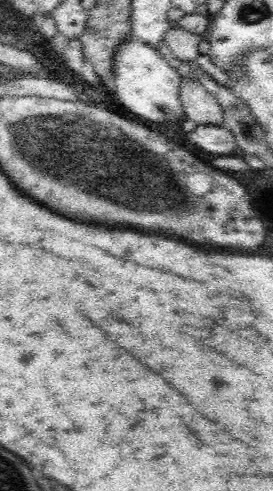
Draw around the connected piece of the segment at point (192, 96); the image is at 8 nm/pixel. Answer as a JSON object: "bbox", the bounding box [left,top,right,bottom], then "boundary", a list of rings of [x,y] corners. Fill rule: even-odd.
{"bbox":[180,78,223,125],"boundary":[[[181,78],[180,102],[187,119],[198,125],[223,124],[223,108],[198,80]]]}

